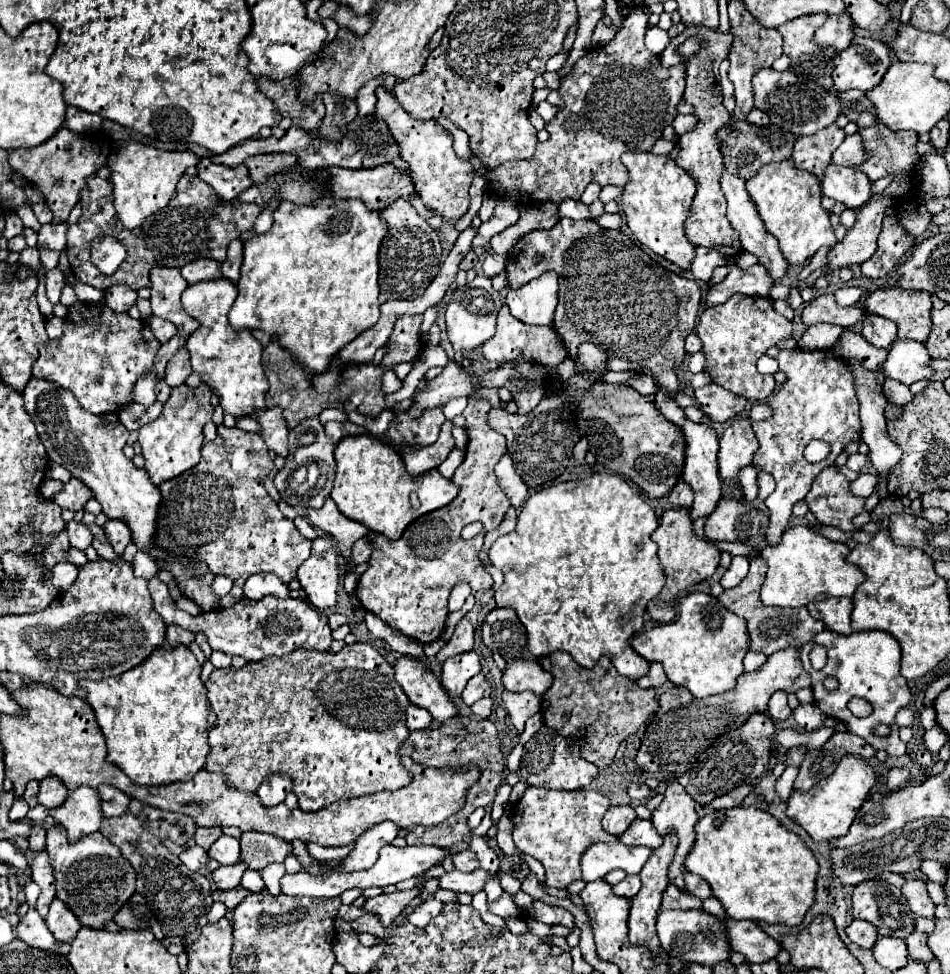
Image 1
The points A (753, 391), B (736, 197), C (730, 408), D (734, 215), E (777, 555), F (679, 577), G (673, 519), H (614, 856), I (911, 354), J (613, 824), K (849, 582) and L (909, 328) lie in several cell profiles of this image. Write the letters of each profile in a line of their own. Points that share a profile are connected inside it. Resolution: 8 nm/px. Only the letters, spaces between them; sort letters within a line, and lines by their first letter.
A
B D
C
E K
F G
H
I
J
L

